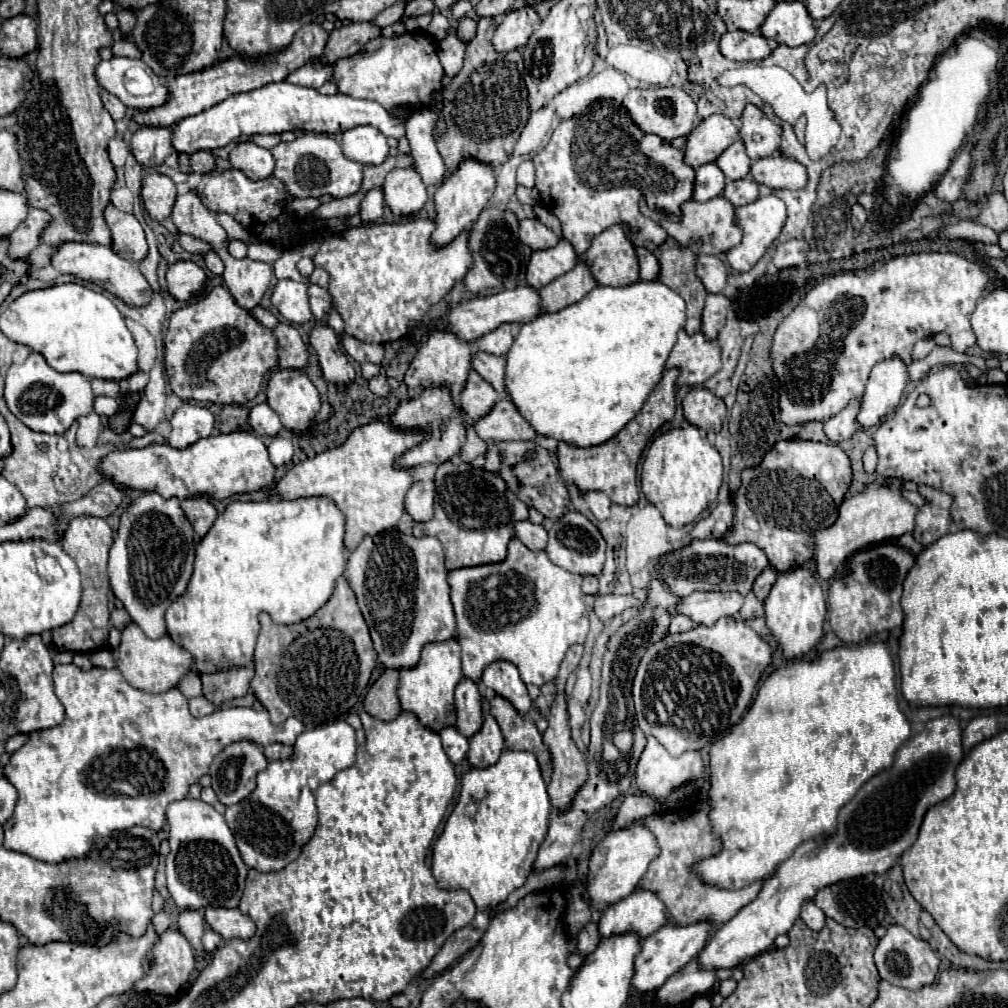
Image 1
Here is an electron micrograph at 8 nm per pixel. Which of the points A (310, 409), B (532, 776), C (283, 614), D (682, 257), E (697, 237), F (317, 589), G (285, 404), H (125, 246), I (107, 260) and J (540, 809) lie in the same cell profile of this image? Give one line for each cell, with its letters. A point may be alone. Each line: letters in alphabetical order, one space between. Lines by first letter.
A G
B J
C F
D
E
H
I

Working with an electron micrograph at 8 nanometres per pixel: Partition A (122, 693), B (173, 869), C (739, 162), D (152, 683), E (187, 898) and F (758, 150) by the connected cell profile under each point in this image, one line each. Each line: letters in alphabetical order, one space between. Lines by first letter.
A
B E
C
D
F

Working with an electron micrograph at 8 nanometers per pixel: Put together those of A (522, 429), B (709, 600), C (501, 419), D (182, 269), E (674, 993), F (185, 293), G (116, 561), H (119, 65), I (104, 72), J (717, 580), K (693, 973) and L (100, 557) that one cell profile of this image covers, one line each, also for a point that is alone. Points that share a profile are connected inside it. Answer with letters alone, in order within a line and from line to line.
A C
B
D F
E K
G
H I
J
L

